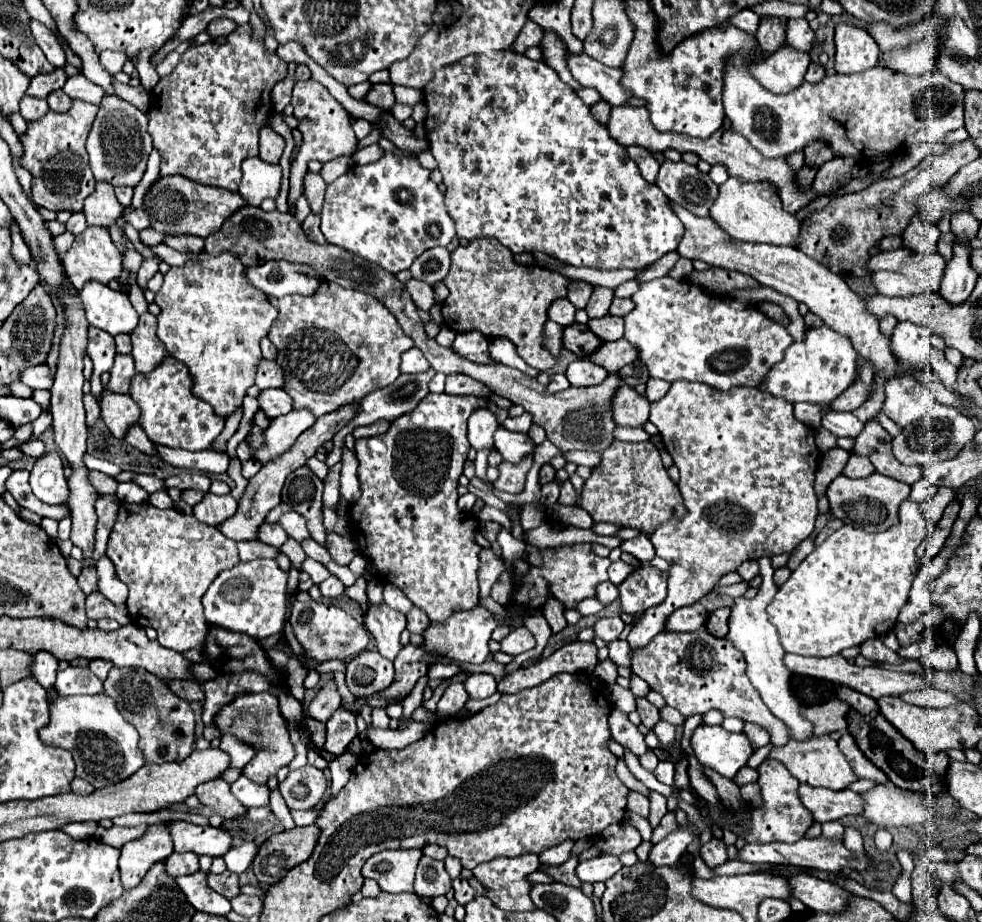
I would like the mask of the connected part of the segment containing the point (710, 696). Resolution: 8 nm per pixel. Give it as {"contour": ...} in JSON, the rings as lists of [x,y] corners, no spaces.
{"contour":[[[705,627],[691,633],[663,631],[655,635],[649,645],[637,647],[631,653],[631,670],[644,679],[651,690],[661,693],[673,709],[681,715],[703,715],[711,709],[723,713],[723,717],[737,717],[757,723],[771,733],[771,745],[783,747],[787,739],[787,727],[765,707],[757,689],[745,675],[745,657],[729,639],[711,635]]]}

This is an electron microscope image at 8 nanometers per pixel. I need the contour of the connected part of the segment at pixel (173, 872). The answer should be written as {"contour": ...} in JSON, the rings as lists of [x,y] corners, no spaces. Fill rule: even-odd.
{"contour":[[[173,853],[167,857],[165,869],[171,877],[193,875],[199,871],[199,857],[193,853]]]}

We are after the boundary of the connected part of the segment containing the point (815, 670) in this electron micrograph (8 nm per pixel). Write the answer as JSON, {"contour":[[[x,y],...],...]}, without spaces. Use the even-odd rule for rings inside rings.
{"contour":[[[785,655],[785,665],[789,667],[789,671],[799,673],[799,675],[809,675],[809,677],[817,677],[817,679],[827,679],[831,683],[839,683],[843,687],[855,689],[863,695],[869,695],[873,699],[879,699],[883,695],[901,695],[905,691],[919,691],[923,687],[927,687],[927,683],[919,677],[919,675],[907,675],[907,673],[895,673],[895,671],[887,671],[881,667],[859,667],[859,665],[849,665],[841,655],[829,657],[829,659],[805,659],[799,655]]]}

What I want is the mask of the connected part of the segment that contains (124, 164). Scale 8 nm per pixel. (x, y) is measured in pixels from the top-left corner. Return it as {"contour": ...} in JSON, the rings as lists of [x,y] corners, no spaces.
{"contour":[[[105,95],[101,99],[95,125],[87,137],[89,165],[93,169],[95,181],[107,181],[113,187],[117,185],[135,187],[145,173],[151,149],[153,145],[147,133],[147,115],[117,95]]]}

